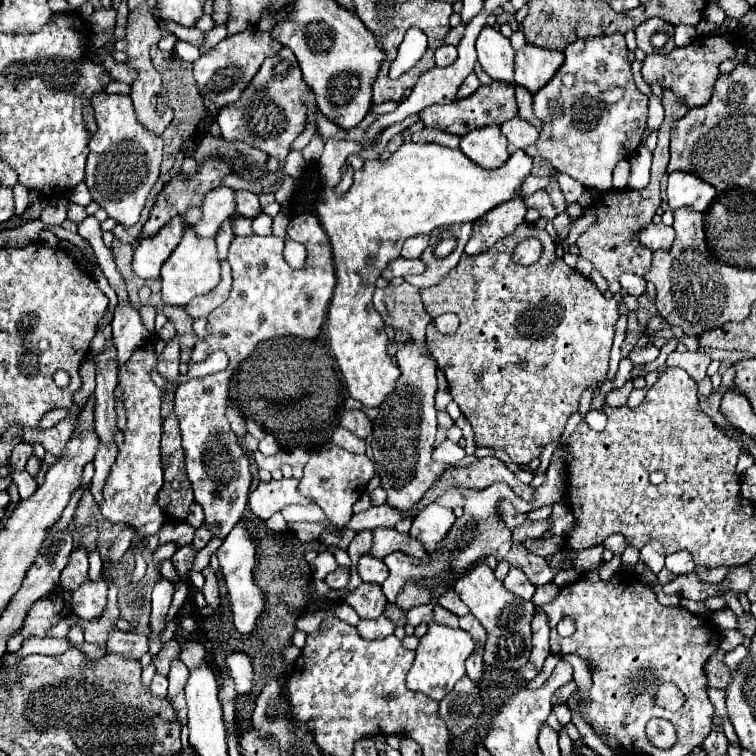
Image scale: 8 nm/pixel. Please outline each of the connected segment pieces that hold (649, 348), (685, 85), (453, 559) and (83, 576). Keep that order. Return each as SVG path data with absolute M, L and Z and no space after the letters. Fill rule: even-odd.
M645 345L643 349L633 349L629 355L627 355L635 365L645 365L645 363L651 363L659 357L659 349L655 345Z
M709 35L701 41L699 47L693 47L693 43L691 43L687 47L677 47L669 55L657 55L657 53L647 55L643 61L643 69L641 69L643 79L649 85L659 83L663 89L671 89L689 109L701 107L711 99L713 83L719 75L719 65L735 53L741 42L740 39L737 40L725 37L725 35ZM731 41L735 41L735 43L731 43Z
M493 483L493 487L487 487L483 491L473 491L473 489L465 489L465 487L459 487L459 491L463 493L465 497L465 507L463 507L463 517L455 521L455 525L451 527L449 535L445 537L445 541L439 545L437 551L431 553L431 559L429 561L421 561L421 559L413 559L401 551L397 553L389 553L383 561L387 563L389 567L389 577L385 579L383 583L383 593L387 595L389 603L395 603L395 597L397 593L403 589L403 585L413 579L413 577L419 577L419 579L427 579L427 577L433 577L433 579L443 579L447 577L449 573L453 573L453 581L451 583L441 583L433 589L433 599L431 603L437 603L437 599L455 585L455 581L461 577L461 573L465 573L475 561L487 557L487 555L493 555L497 561L505 559L509 561L512 566L521 567L524 573L527 573L529 581L533 585L545 585L545 583L551 583L553 577L555 577L555 571L545 563L543 557L535 555L523 547L522 544L515 544L509 540L509 529L505 527L505 523L501 521L501 517L497 515L497 501L503 499L503 497L517 497L505 483Z
M79 547L71 553L67 567L61 571L61 587L71 593L77 591L77 587L89 579L87 569L89 569L87 567L87 551L83 547Z

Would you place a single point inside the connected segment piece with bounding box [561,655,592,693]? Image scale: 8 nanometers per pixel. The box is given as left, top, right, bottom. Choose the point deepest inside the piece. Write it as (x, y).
(581, 675)

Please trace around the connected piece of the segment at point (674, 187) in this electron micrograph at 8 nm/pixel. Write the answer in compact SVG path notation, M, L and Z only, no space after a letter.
M673 171L669 173L669 185L667 185L667 203L669 211L663 213L663 223L673 225L673 211L685 205L695 207L697 211L707 211L709 203L717 197L717 189L703 181L701 177L685 171Z

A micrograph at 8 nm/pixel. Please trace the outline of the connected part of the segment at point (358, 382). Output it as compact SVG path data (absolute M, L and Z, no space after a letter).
M405 143L403 147L399 147L399 151L395 151L385 161L381 159L365 161L363 169L355 171L353 187L345 195L335 195L331 187L323 191L321 201L317 205L317 213L331 241L335 275L337 275L335 293L327 313L327 335L329 335L329 347L337 357L339 369L347 381L347 389L353 399L359 399L365 407L379 407L385 401L385 397L391 391L395 391L397 379L401 377L399 367L393 363L393 359L387 353L385 323L381 315L375 311L371 297L375 291L375 281L381 277L387 263L391 263L401 255L401 247L405 239L421 233L431 233L437 227L477 221L499 203L517 197L517 189L521 187L521 183L529 173L531 173L531 157L523 151L515 151L503 167L495 171L487 171L475 165L471 159L467 159L459 149L449 149L435 143L425 143L425 145Z

